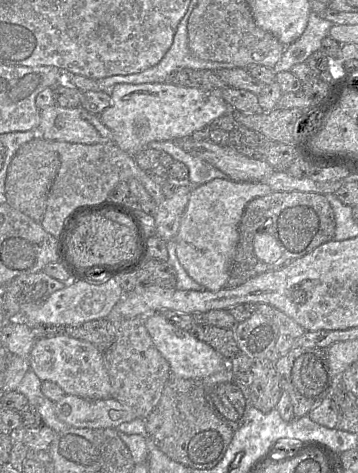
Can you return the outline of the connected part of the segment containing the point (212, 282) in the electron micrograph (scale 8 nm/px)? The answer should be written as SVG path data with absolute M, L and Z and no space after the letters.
M215 178L195 188L191 188L189 200L175 237L176 254L188 275L206 290L217 292L227 286L230 269L239 241L238 226L246 205L257 197L271 194L271 188L262 182L242 182Z

